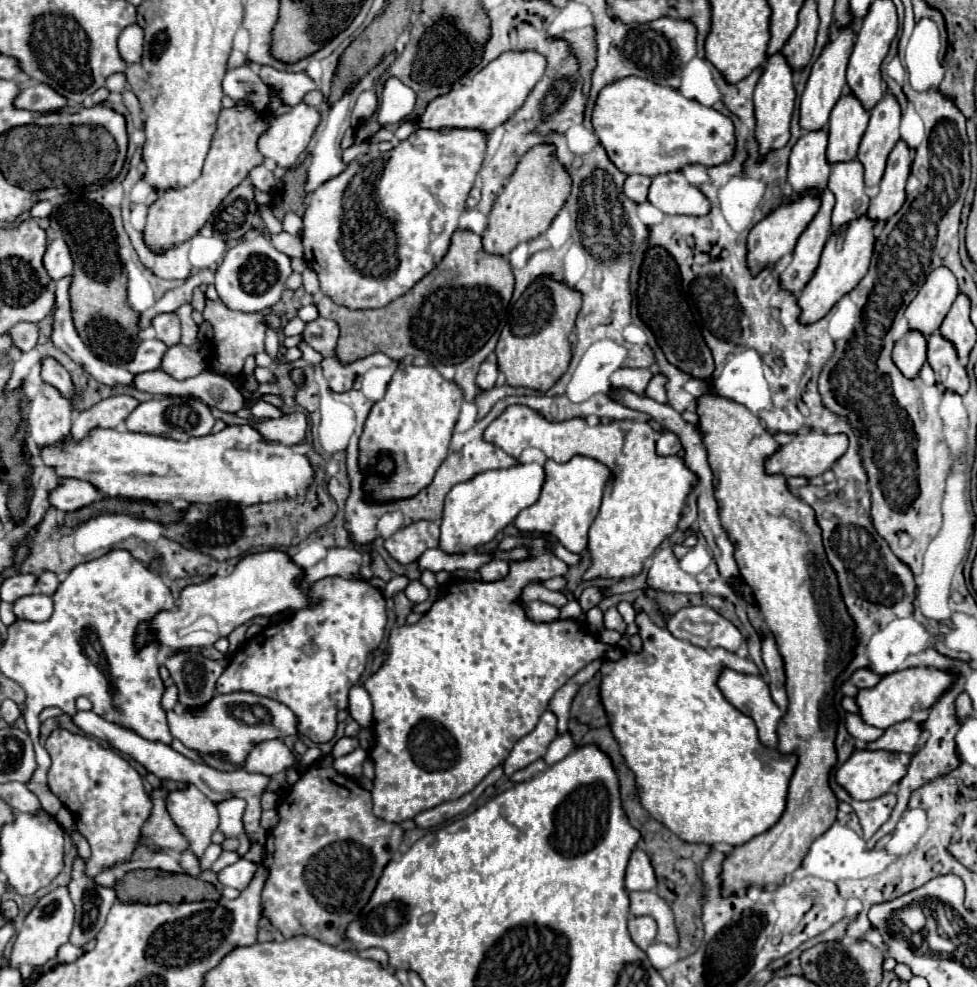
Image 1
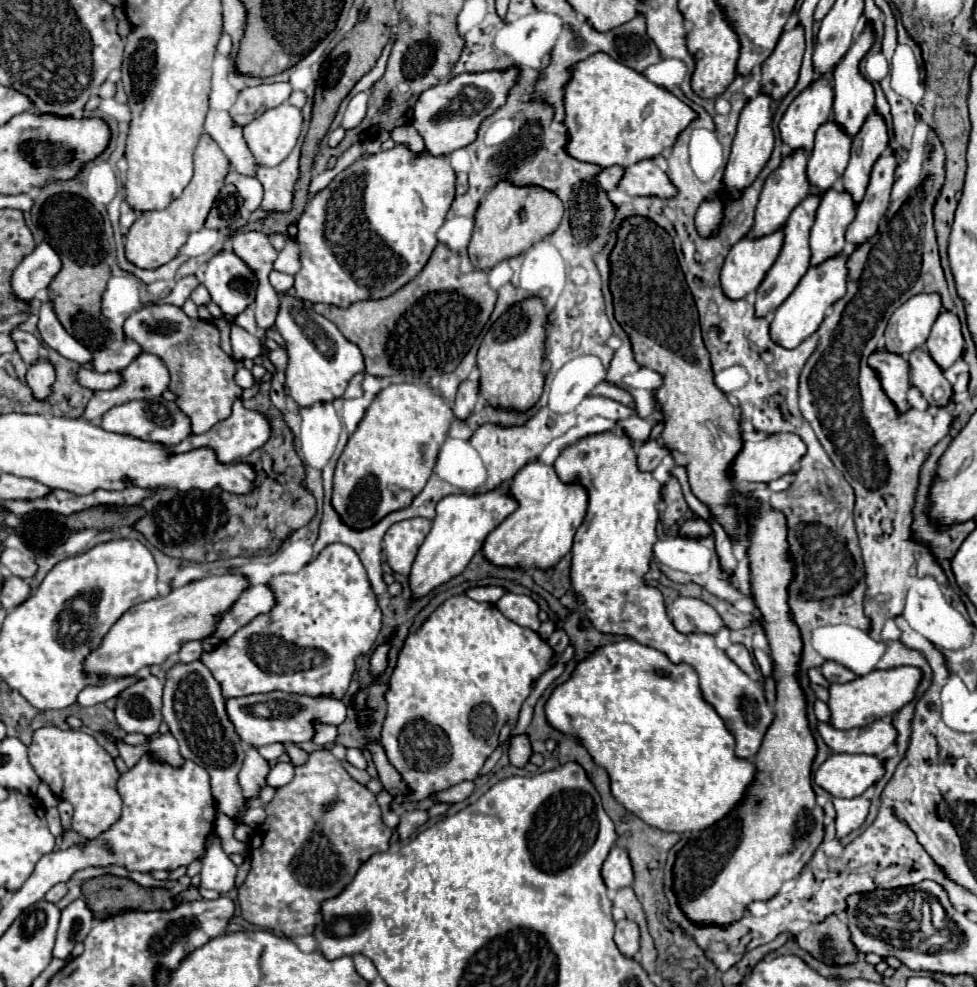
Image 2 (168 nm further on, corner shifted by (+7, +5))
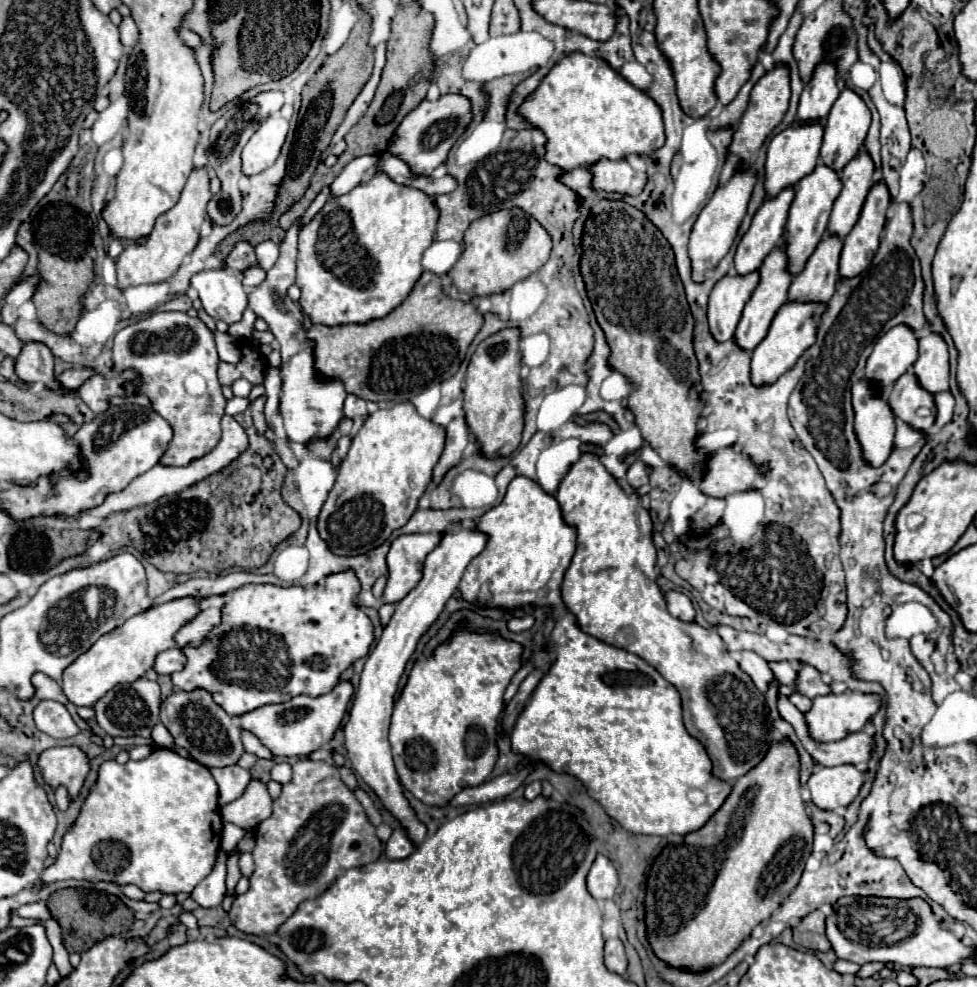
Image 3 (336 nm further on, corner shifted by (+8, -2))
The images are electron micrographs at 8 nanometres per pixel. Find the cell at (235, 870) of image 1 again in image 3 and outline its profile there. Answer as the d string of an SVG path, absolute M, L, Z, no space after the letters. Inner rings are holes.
M221 849L219 855L217 855L217 863L215 863L213 871L191 893L191 897L205 909L221 905L221 901L223 901L223 897L227 893L227 887L225 887L225 875L227 875L225 859L227 859L227 855Z

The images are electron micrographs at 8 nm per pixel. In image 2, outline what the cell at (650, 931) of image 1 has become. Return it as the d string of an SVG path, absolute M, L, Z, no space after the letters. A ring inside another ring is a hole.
M630 920L616 922L614 942L616 942L620 954L624 954L626 958L634 958L634 954L640 948L640 932L638 932L638 926L634 922L630 922Z

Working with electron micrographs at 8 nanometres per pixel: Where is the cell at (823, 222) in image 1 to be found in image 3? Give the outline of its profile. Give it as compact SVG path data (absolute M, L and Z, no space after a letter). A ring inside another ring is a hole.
M781 243L777 249L773 249L767 255L767 259L763 261L763 265L759 267L761 281L759 281L757 289L753 291L749 303L743 309L743 317L741 317L741 321L737 325L737 331L735 331L735 341L737 341L739 347L743 347L747 351L755 349L763 341L763 337L767 335L769 325L771 325L775 313L787 301L787 291L789 291L789 285L793 281L793 273L789 271L789 259L787 259L785 251L787 251L787 243Z

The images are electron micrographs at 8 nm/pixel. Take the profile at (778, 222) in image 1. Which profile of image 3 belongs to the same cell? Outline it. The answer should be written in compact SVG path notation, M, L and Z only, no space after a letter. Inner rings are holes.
M759 271L747 275L721 277L709 295L709 329L717 341L727 341L735 335L741 311L759 283Z

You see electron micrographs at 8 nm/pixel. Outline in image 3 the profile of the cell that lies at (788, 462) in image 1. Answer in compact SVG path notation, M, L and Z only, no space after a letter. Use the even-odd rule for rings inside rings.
M725 447L711 453L707 473L699 481L699 487L709 497L727 497L757 487L767 473L767 465L755 463L739 449Z

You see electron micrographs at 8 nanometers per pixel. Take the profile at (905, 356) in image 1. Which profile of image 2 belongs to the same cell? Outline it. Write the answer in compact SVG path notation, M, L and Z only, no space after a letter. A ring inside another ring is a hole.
M886 350L874 352L868 358L868 366L876 370L880 378L880 386L888 400L896 406L898 414L906 412L906 394L910 388L910 376L908 376L908 362L902 356L888 354Z

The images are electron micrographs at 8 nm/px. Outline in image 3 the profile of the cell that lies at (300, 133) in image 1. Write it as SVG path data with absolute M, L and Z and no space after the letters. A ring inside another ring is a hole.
M279 115L267 117L261 123L261 127L253 133L253 137L247 141L247 145L243 147L243 153L241 153L243 173L255 175L269 169L281 153L287 131L289 131L287 119Z

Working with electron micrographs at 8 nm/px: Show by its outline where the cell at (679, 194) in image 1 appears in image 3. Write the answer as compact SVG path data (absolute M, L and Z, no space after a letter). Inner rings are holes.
M627 155L625 159L619 161L599 161L599 165L591 165L593 173L593 189L597 191L607 191L607 193L623 193L623 195L639 195L643 187L647 185L647 165L641 157L643 163L635 161L638 155Z

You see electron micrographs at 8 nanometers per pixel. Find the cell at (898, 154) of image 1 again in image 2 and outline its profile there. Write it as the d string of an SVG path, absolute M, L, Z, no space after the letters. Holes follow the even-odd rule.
M892 150L884 152L870 174L870 184L866 190L866 196L862 204L856 208L856 218L846 230L846 242L860 246L868 242L878 230L878 222L882 214L890 206L890 190L894 184L894 170L898 166L898 160Z

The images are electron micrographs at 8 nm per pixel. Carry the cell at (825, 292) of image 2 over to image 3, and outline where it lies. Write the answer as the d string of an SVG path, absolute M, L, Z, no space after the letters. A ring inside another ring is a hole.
M787 301L775 315L769 333L765 339L755 347L753 361L751 361L751 379L755 385L771 383L779 375L783 375L787 369L795 365L795 361L803 355L805 349L809 349L817 339L817 325L821 321L821 315L825 313L827 305L819 301Z

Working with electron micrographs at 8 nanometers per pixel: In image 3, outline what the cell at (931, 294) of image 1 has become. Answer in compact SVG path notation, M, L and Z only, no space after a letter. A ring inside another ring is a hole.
M895 325L877 341L871 357L867 359L865 377L875 379L879 387L887 387L913 367L917 355L919 341L915 331L909 325Z

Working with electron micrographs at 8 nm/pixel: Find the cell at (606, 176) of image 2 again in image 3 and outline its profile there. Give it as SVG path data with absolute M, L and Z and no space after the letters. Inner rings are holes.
M573 169L573 171L567 171L567 173L561 177L561 181L563 181L567 187L575 189L577 193L581 193L583 189L591 189L593 173L587 171L587 169Z

